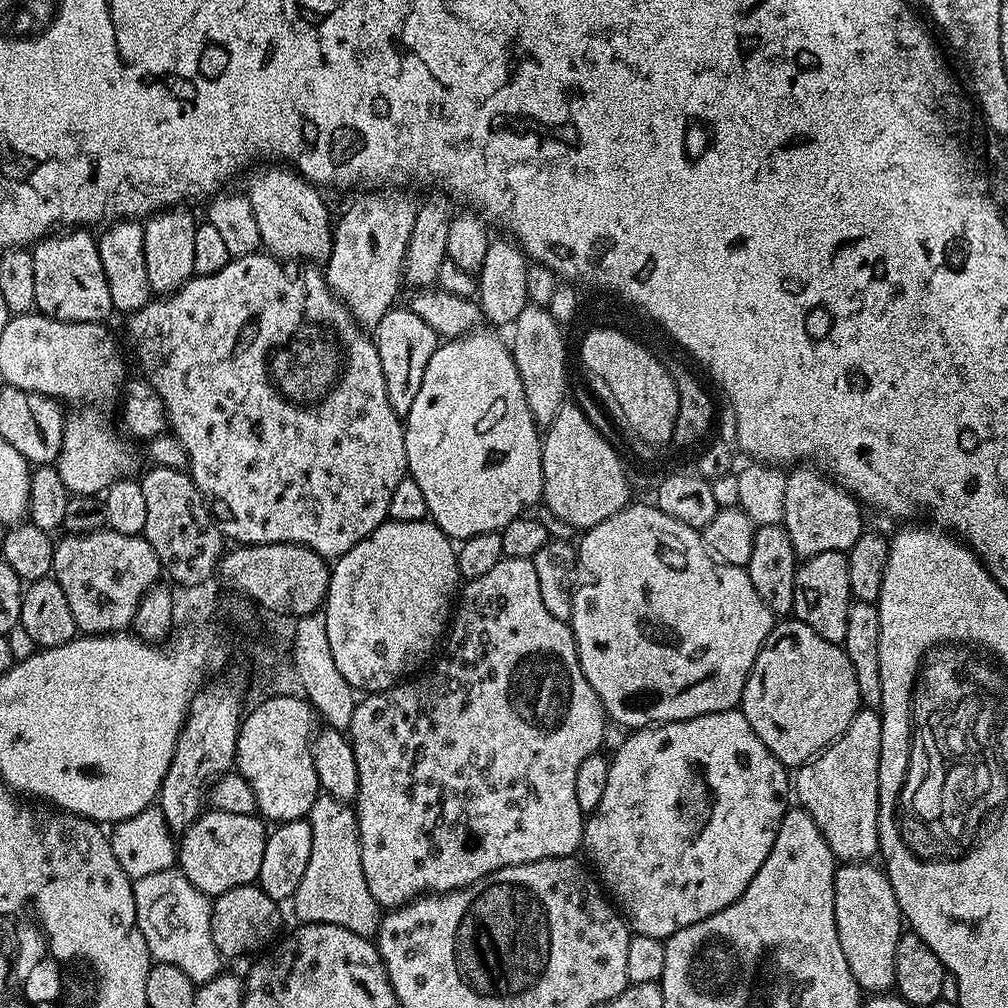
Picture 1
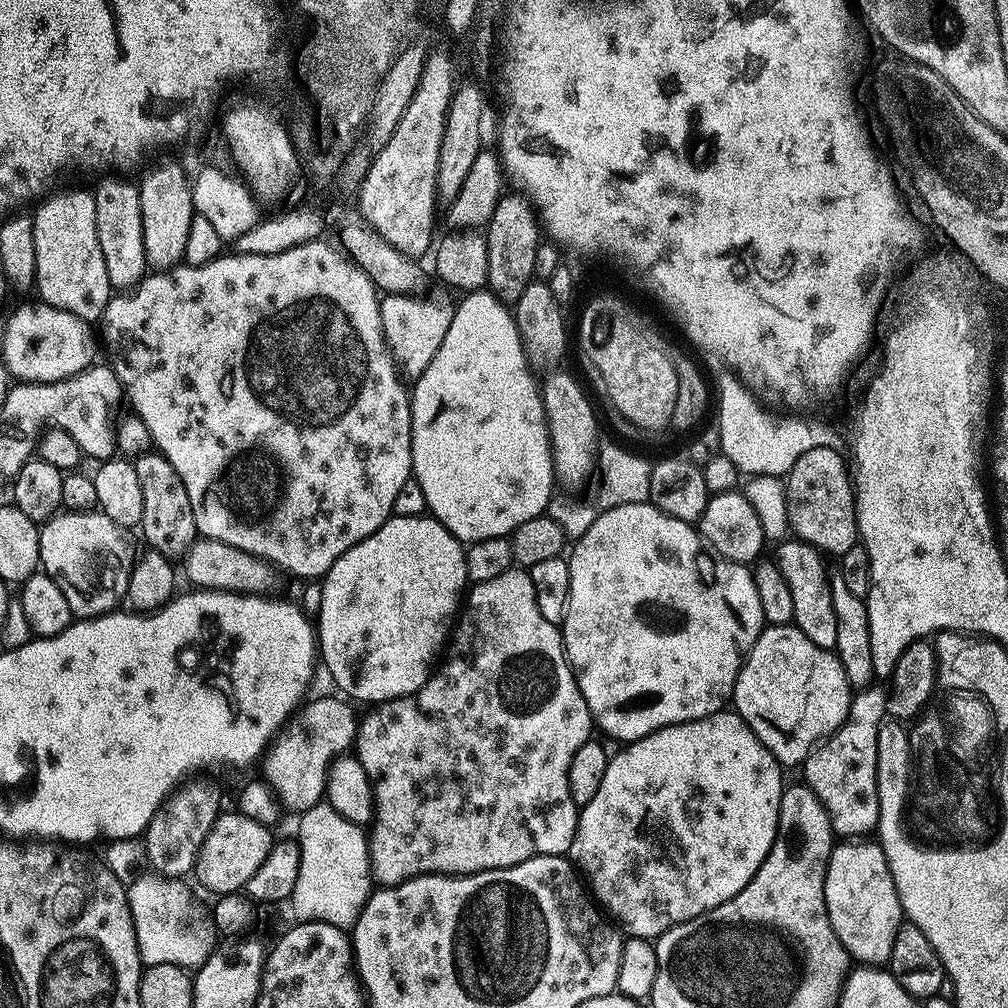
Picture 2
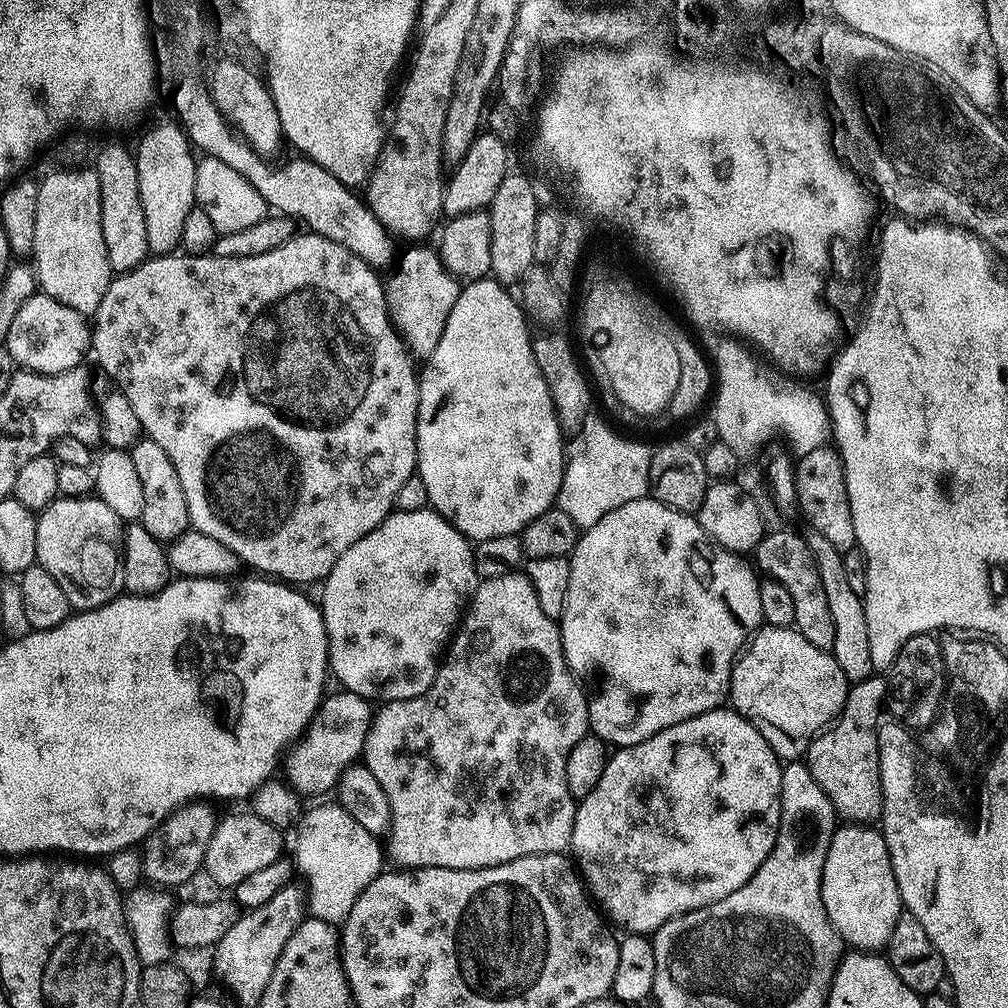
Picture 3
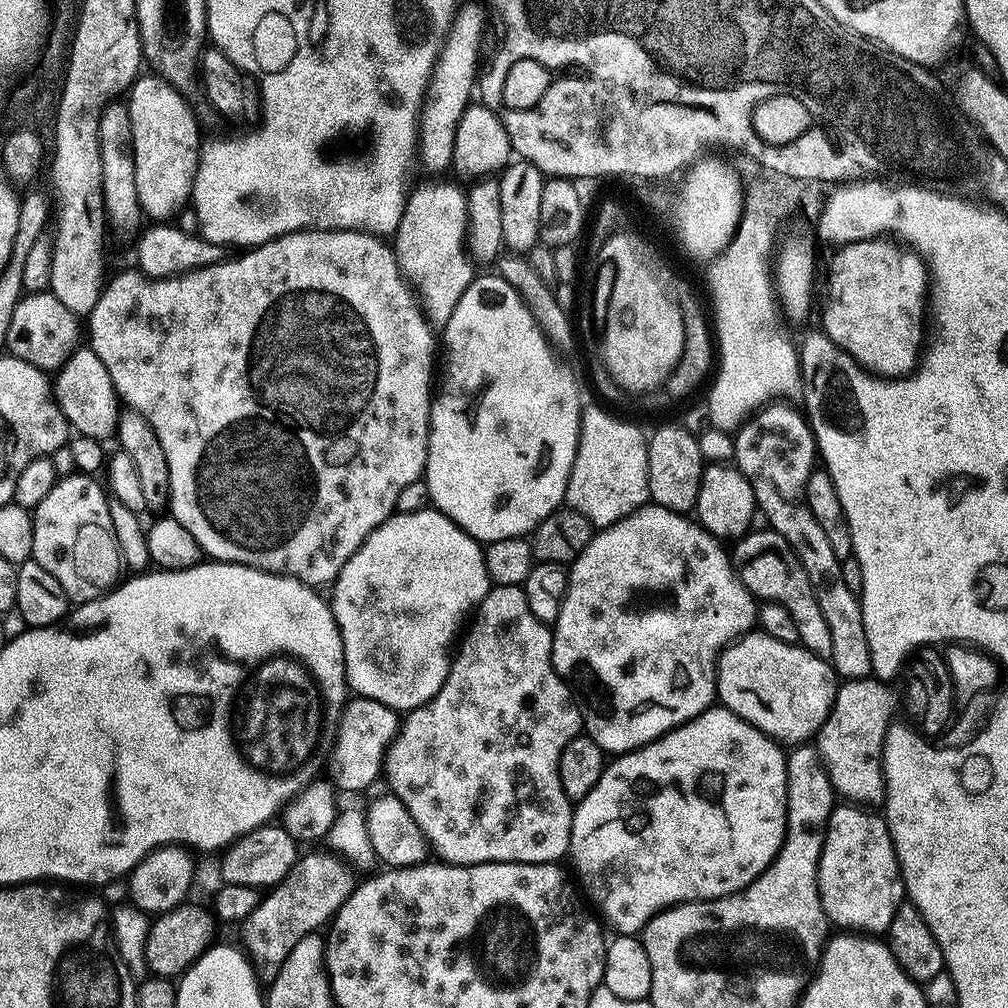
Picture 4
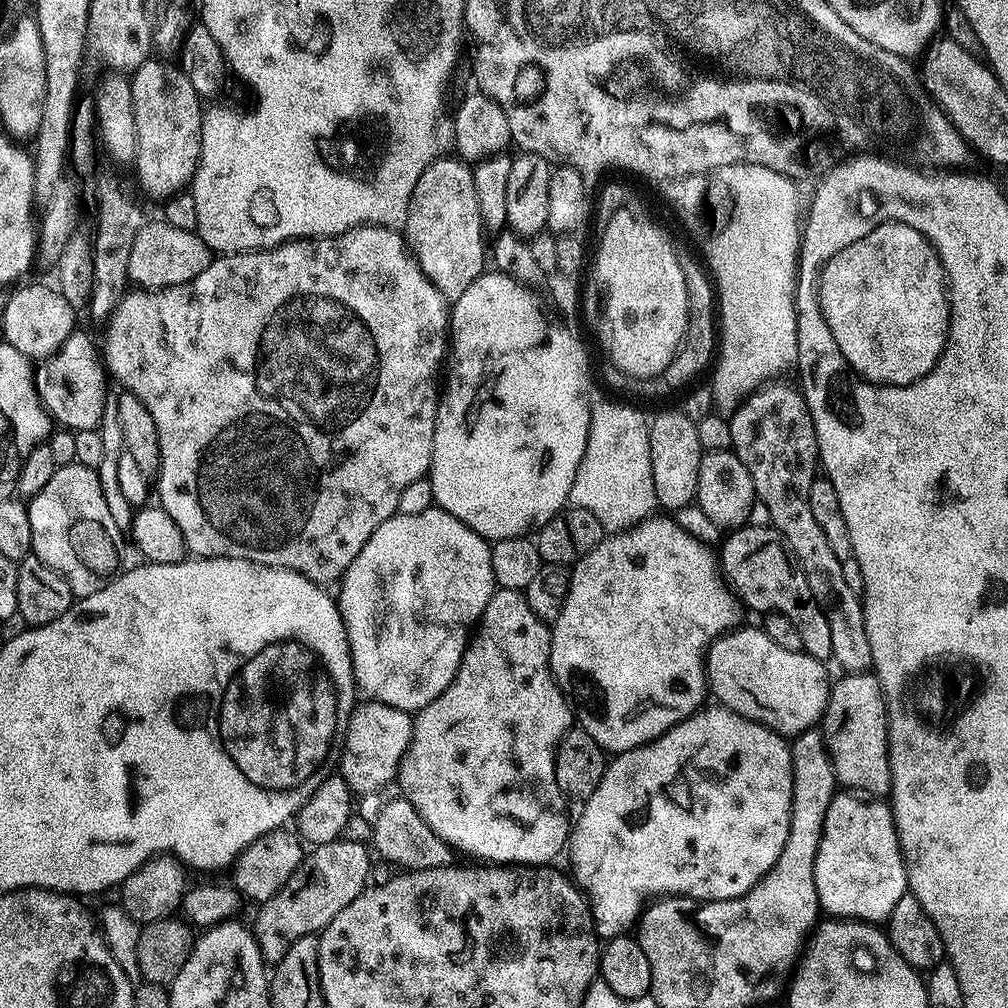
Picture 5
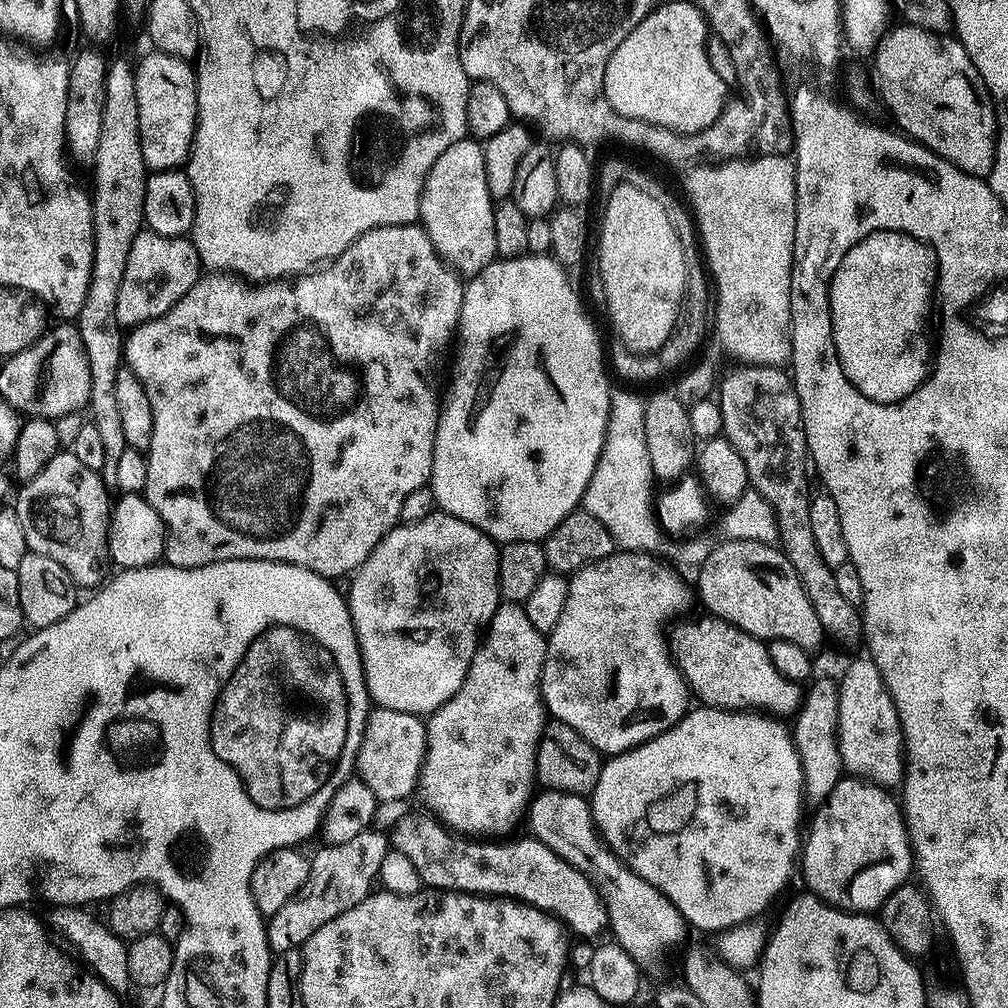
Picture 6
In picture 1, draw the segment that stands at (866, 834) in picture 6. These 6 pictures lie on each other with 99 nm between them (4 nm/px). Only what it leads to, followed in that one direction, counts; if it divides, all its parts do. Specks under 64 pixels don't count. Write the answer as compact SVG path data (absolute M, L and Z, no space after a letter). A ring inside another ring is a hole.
M844 862L837 867L834 878L834 918L838 926L838 942L842 942L842 954L850 965L854 982L868 994L884 994L896 983L894 974L894 950L898 950L898 938L902 931L900 907L894 898L894 890L883 867L872 862Z

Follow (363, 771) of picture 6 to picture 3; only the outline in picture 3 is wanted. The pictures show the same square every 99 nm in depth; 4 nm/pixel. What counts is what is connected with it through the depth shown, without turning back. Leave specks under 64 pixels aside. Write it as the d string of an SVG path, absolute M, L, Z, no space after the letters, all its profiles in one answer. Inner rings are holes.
M336 690L331 696L332 693L323 701L311 734L299 741L300 753L293 758L288 772L291 787L305 797L320 796L339 785L344 773L363 757L364 744L371 730L374 708L369 701L343 690Z

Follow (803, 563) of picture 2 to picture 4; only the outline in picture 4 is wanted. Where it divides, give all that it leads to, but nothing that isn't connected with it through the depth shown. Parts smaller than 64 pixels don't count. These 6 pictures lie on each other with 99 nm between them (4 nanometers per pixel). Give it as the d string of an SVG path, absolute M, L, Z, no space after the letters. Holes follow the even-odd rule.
M771 530L756 531L749 531L748 535L741 536L734 544L734 564L740 573L740 580L752 591L753 596L761 601L778 602L786 606L790 614L794 614L803 647L815 656L831 657L830 626L826 626L826 618L822 618L822 606L818 606L816 590L812 587L799 556L788 545L786 538L782 538L782 534Z

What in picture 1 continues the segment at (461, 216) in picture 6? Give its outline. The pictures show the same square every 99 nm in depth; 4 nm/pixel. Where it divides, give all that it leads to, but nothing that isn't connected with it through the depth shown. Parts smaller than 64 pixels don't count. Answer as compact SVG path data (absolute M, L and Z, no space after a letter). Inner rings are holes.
M393 306L388 309L382 322L378 322L378 326L374 329L374 339L378 358L382 358L382 374L386 378L386 398L390 398L390 406L394 406L394 414L407 418L410 414L410 406L414 406L414 398L422 387L422 377L426 374L426 366L438 347L436 332L430 330L430 326L426 326L426 322L422 322L422 318L418 318L418 314L414 314L411 307Z

